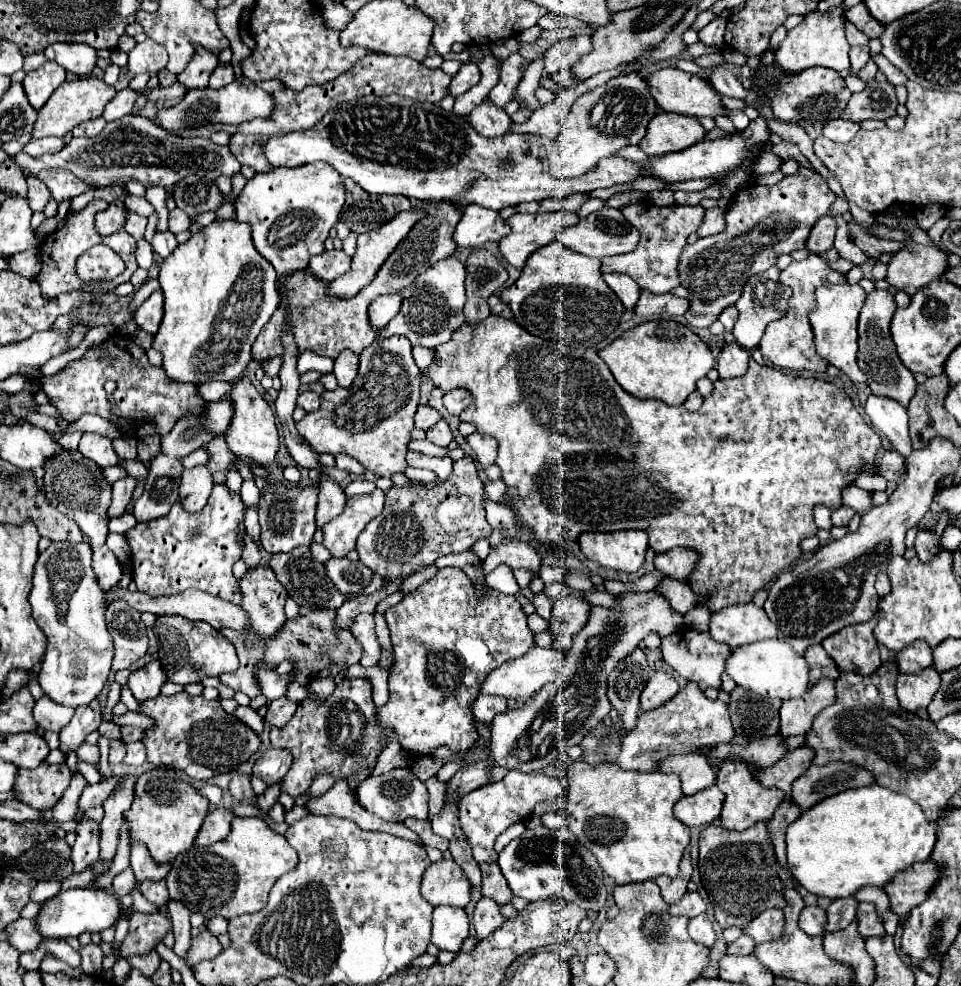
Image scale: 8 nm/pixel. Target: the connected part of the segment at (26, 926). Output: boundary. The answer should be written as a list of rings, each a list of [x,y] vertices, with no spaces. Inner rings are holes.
[[[16,920],[16,924],[10,924],[6,928],[6,932],[10,934],[8,942],[14,944],[20,952],[36,952],[40,942],[44,940],[44,936],[38,932],[36,920]]]

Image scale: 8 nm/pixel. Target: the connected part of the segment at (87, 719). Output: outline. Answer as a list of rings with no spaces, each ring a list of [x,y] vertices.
[[[92,700],[92,704],[84,708],[76,708],[72,722],[60,732],[60,750],[62,752],[76,750],[78,744],[82,744],[92,730],[98,730],[100,722],[102,722],[102,708],[98,700]]]

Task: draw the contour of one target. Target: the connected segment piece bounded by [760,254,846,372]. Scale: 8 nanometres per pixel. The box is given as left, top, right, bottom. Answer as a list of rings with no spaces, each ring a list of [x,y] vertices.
[[[810,254],[806,260],[800,262],[790,262],[790,266],[786,270],[780,272],[780,282],[788,284],[792,288],[792,296],[788,302],[788,310],[786,314],[776,320],[770,322],[762,340],[760,340],[760,352],[764,358],[768,358],[776,368],[782,370],[794,370],[794,372],[824,372],[828,362],[816,354],[814,350],[814,342],[812,342],[812,328],[808,322],[808,312],[812,310],[812,296],[814,290],[818,286],[828,286],[828,284],[842,284],[846,282],[846,276],[832,270],[828,260],[824,260],[818,254]]]

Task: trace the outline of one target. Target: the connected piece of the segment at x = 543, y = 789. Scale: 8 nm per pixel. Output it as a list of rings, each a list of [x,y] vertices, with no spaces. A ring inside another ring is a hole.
[[[510,770],[500,782],[486,784],[484,788],[476,788],[476,792],[466,794],[460,800],[460,826],[472,846],[472,854],[476,862],[496,862],[498,854],[494,850],[494,840],[512,824],[528,818],[538,802],[552,800],[562,794],[562,786],[558,780],[548,778],[544,774],[532,772],[524,774],[520,770]]]

